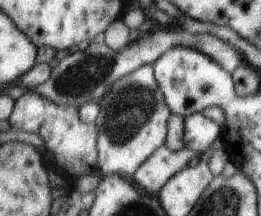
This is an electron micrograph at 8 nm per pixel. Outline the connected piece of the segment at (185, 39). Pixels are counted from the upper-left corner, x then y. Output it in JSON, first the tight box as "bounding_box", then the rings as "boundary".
{"bounding_box":[33,28,243,109],"boundary":[[[183,28],[179,31],[153,29],[146,34],[136,35],[129,45],[116,52],[107,44],[98,44],[94,41],[81,48],[75,48],[69,56],[53,64],[49,79],[35,86],[33,91],[45,96],[45,99],[50,99],[53,103],[73,106],[77,109],[83,104],[99,103],[112,83],[142,65],[153,65],[168,49],[177,46],[188,47],[205,54],[223,66],[223,69],[230,74],[243,63],[240,53],[233,46],[211,34],[194,34]]]}

